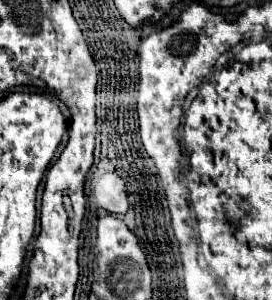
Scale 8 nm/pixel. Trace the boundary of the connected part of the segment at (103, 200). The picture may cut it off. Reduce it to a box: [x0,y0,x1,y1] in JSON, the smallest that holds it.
[93,173,129,215]

